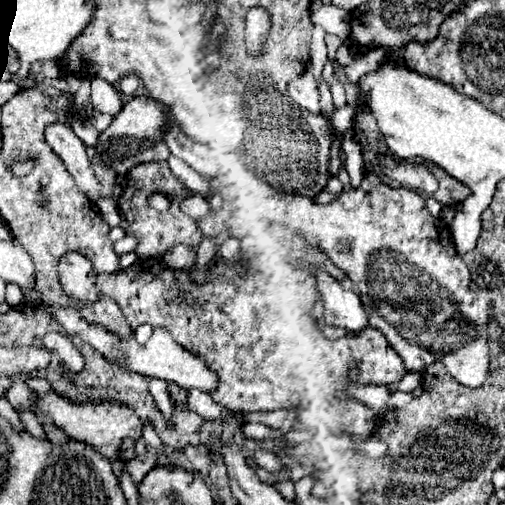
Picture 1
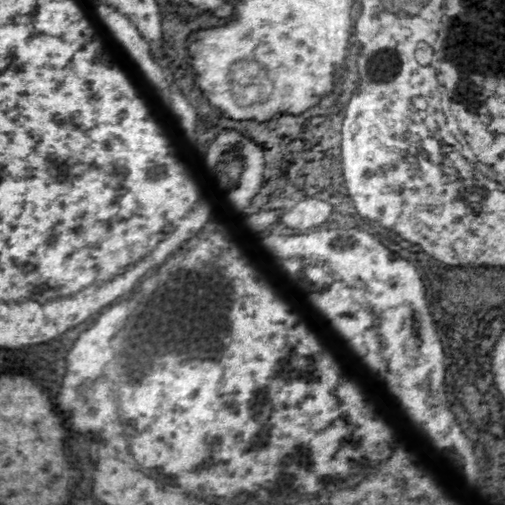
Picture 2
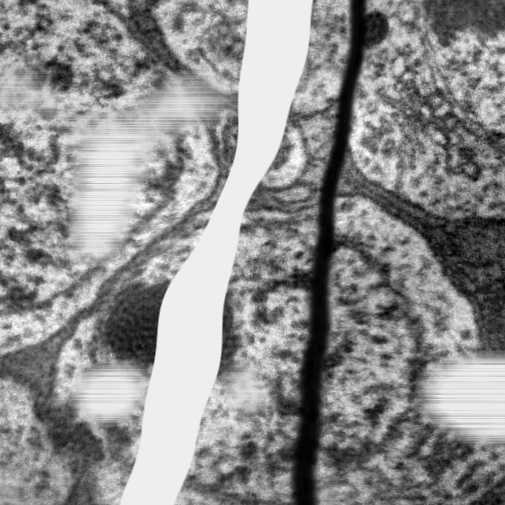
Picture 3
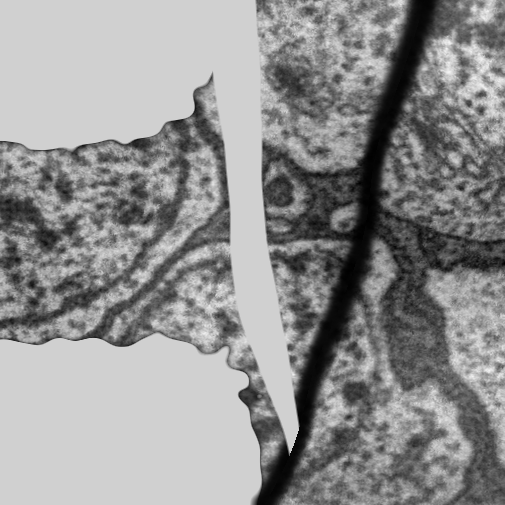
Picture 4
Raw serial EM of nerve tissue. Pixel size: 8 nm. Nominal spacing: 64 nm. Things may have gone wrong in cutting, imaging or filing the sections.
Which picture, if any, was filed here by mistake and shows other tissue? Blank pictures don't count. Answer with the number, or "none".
1

